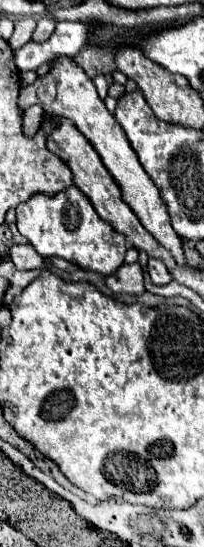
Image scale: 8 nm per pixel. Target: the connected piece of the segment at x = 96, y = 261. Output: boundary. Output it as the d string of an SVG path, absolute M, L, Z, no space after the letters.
M67 187L55 197L33 195L25 203L17 207L17 229L41 257L63 257L79 265L81 269L89 269L101 275L115 273L123 261L127 251L127 241L119 231L111 227L111 223L103 221L89 199L77 189Z

